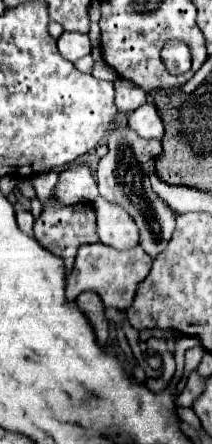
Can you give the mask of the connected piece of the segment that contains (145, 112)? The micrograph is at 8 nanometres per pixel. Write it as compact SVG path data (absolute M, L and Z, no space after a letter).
M149 102L129 114L129 128L137 132L141 138L161 138L163 136L163 122L157 114L157 108Z

